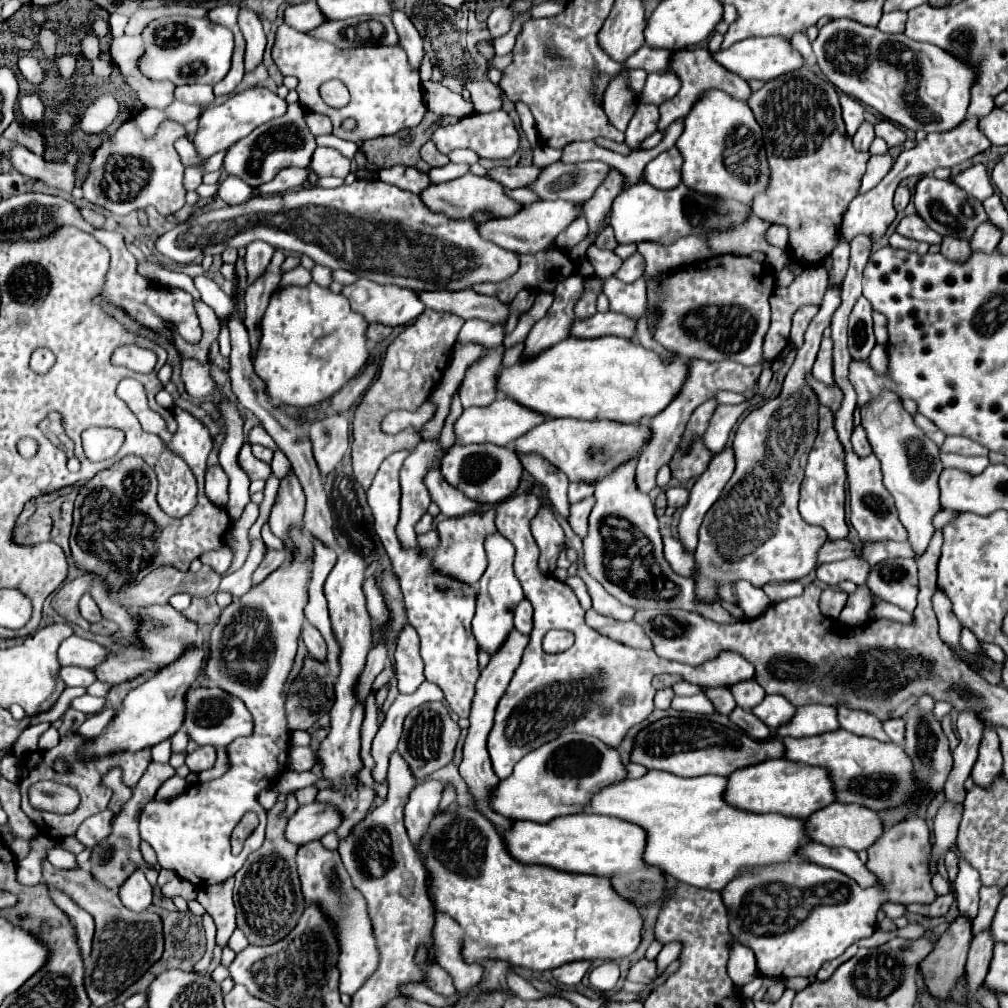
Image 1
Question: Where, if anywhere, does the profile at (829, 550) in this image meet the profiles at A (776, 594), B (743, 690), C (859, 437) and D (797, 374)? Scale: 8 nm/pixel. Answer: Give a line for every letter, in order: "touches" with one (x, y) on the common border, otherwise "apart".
A: apart
B: apart
C: apart
D: touches (819, 550)

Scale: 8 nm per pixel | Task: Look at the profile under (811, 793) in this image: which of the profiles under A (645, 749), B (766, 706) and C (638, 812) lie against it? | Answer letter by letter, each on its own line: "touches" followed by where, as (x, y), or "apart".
A: touches (754, 763)
B: apart
C: touches (752, 812)

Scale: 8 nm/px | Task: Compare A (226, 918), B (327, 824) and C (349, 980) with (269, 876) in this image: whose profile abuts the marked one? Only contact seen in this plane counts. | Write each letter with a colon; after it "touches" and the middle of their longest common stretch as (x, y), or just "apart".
A: touches (233, 903)
B: touches (286, 838)
C: touches (299, 877)

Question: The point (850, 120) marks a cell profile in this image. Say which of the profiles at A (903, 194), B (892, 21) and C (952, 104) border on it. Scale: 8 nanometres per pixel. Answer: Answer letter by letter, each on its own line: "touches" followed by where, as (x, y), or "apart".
A: apart
B: apart
C: touches (854, 99)

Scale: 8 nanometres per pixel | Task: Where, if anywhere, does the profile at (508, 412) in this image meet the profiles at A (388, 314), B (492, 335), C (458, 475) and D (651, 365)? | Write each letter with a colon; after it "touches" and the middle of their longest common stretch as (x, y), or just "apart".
A: apart
B: apart
C: touches (483, 443)
D: touches (523, 406)

